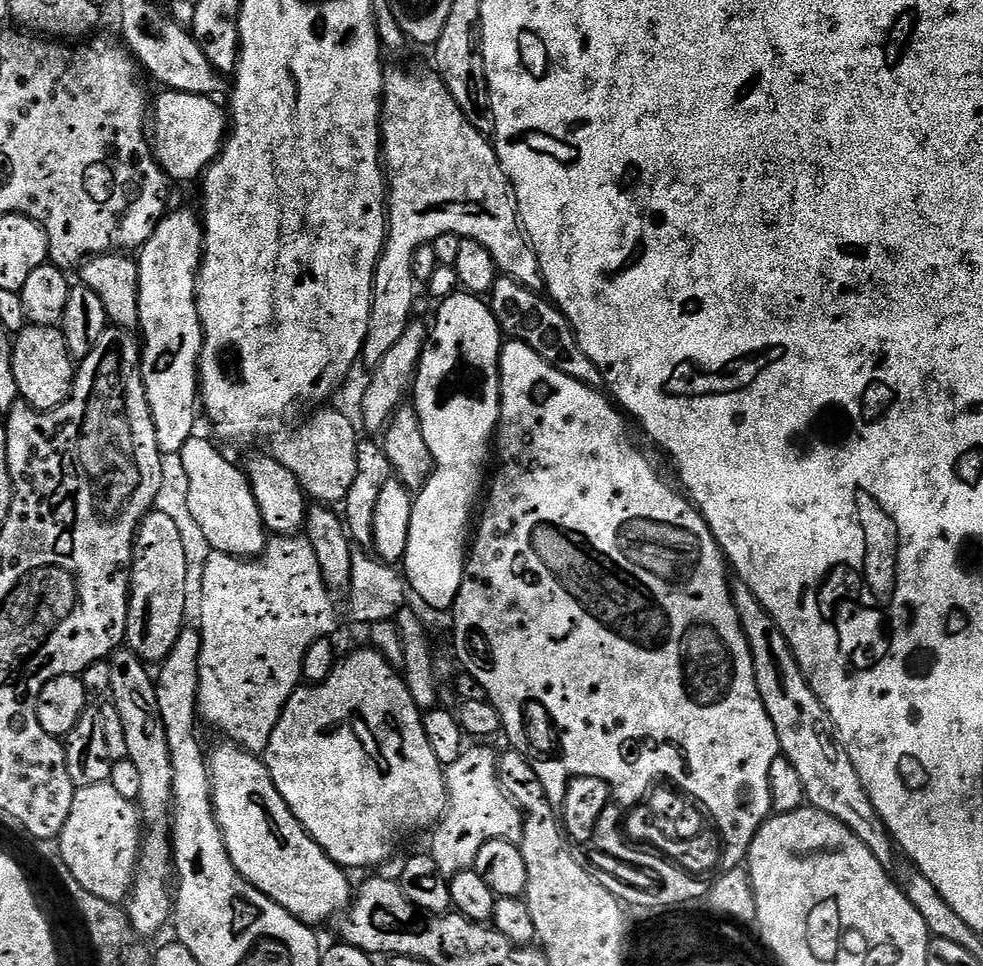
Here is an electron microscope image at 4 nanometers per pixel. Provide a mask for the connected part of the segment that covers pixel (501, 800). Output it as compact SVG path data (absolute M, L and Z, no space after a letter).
M468 746L458 762L444 768L448 808L430 832L430 855L444 876L451 878L459 872L475 869L478 850L482 850L488 840L519 841L524 822L520 809L502 790L496 769L497 759L495 751Z

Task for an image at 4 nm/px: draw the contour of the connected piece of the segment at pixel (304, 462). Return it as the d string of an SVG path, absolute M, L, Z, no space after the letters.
M332 406L313 412L316 413L309 418L308 424L277 442L274 455L286 470L290 470L290 474L294 474L294 478L298 478L309 501L340 506L346 494L350 494L350 486L354 486L354 474L358 474L358 431Z

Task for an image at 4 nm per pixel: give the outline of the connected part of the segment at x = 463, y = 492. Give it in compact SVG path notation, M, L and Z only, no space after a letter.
M457 290L454 295L439 301L437 308L440 309L436 312L436 325L431 325L414 377L414 407L422 426L422 438L426 438L426 446L430 446L432 473L414 496L410 537L402 561L402 572L411 593L413 590L428 607L446 612L455 605L458 590L462 586L466 549L470 544L468 519L472 516L472 503L480 487L481 492L485 487L484 463L488 460L488 452L490 456L496 426L500 423L502 333L489 305L479 295L467 290Z

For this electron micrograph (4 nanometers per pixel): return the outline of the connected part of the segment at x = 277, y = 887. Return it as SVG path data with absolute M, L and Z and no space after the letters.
M235 742L223 743L224 744L218 745L213 752L211 749L211 751L207 753L206 759L212 778L212 811L216 814L216 821L224 835L224 845L230 854L230 858L234 862L234 866L246 877L246 879L249 880L249 882L251 882L251 884L253 884L255 888L257 888L257 890L259 890L259 892L269 896L278 906L285 908L290 915L297 916L300 921L306 925L317 926L316 924L322 923L323 920L330 919L331 916L337 915L336 917L339 917L354 899L354 884L351 884L351 882L348 881L349 873L341 868L340 865L334 863L334 861L324 853L322 846L318 846L318 842L314 842L312 835L300 825L298 818L286 806L282 794L278 794L278 790L270 778L268 768L264 765L263 759L261 759L259 755L250 753L244 748L241 748L240 745Z

